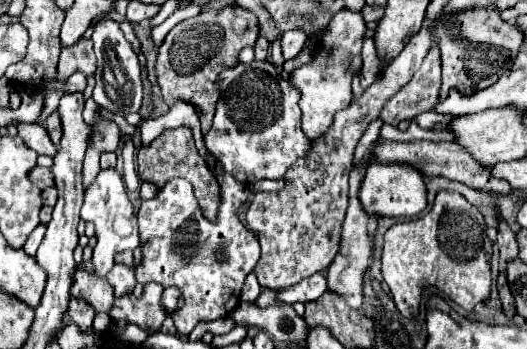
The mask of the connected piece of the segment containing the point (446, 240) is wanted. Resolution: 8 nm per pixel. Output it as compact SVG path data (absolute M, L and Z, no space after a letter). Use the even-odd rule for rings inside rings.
M439 191L429 213L419 221L393 225L385 233L381 273L391 289L397 309L405 317L419 313L421 289L433 285L449 295L465 311L471 311L491 293L491 251L493 243L485 233L481 211L457 191ZM445 215L445 225L441 219Z

